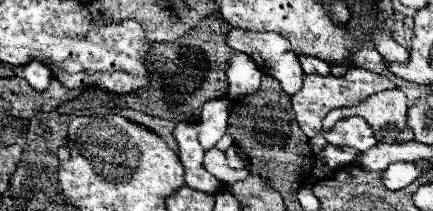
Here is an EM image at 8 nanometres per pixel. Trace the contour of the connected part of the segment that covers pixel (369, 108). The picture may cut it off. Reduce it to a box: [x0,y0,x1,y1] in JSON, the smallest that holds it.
[322,88,408,142]

